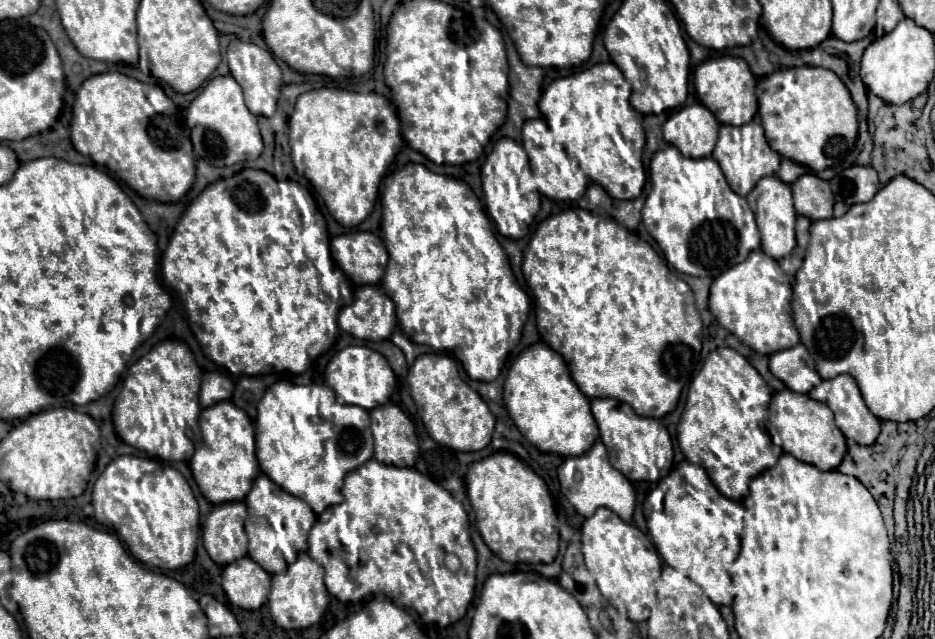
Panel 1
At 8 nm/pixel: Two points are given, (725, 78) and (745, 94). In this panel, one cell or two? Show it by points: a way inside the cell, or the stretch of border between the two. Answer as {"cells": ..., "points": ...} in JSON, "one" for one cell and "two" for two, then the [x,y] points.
{"cells":"one","points":[[726,86]]}

